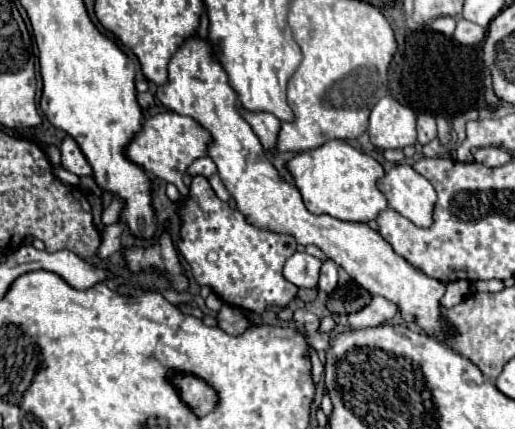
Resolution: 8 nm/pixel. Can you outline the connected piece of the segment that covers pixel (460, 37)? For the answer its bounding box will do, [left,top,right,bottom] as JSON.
[453,20,487,46]

